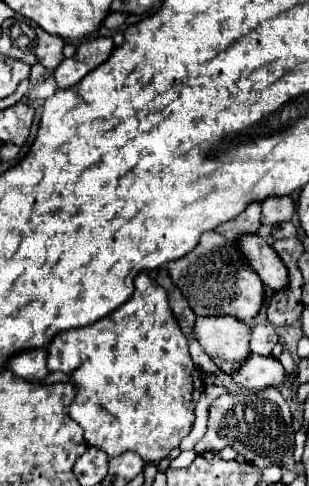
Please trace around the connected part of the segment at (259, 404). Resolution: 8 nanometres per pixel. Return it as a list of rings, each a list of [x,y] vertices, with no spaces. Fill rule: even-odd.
[[[267,387],[249,395],[221,395],[209,407],[209,425],[201,441],[195,445],[195,453],[221,451],[223,447],[235,447],[237,453],[265,469],[273,465],[273,457],[293,457],[293,427],[291,411],[279,389]]]

